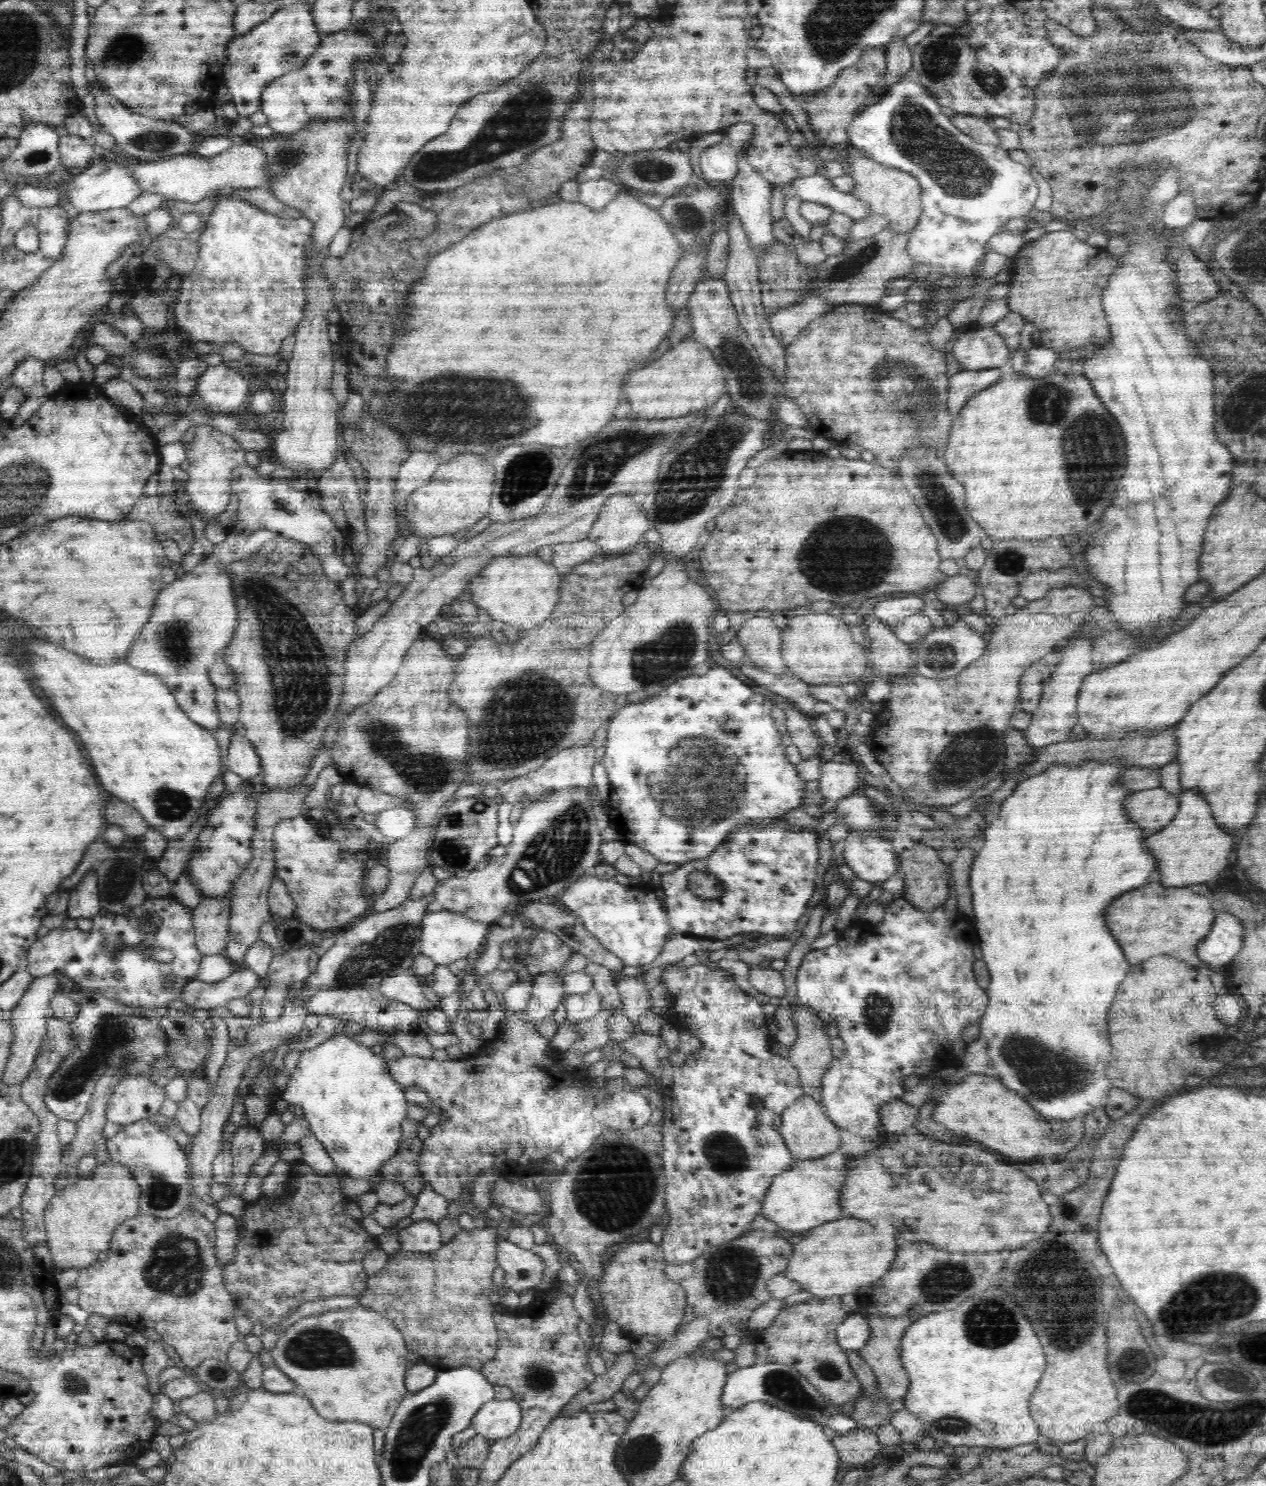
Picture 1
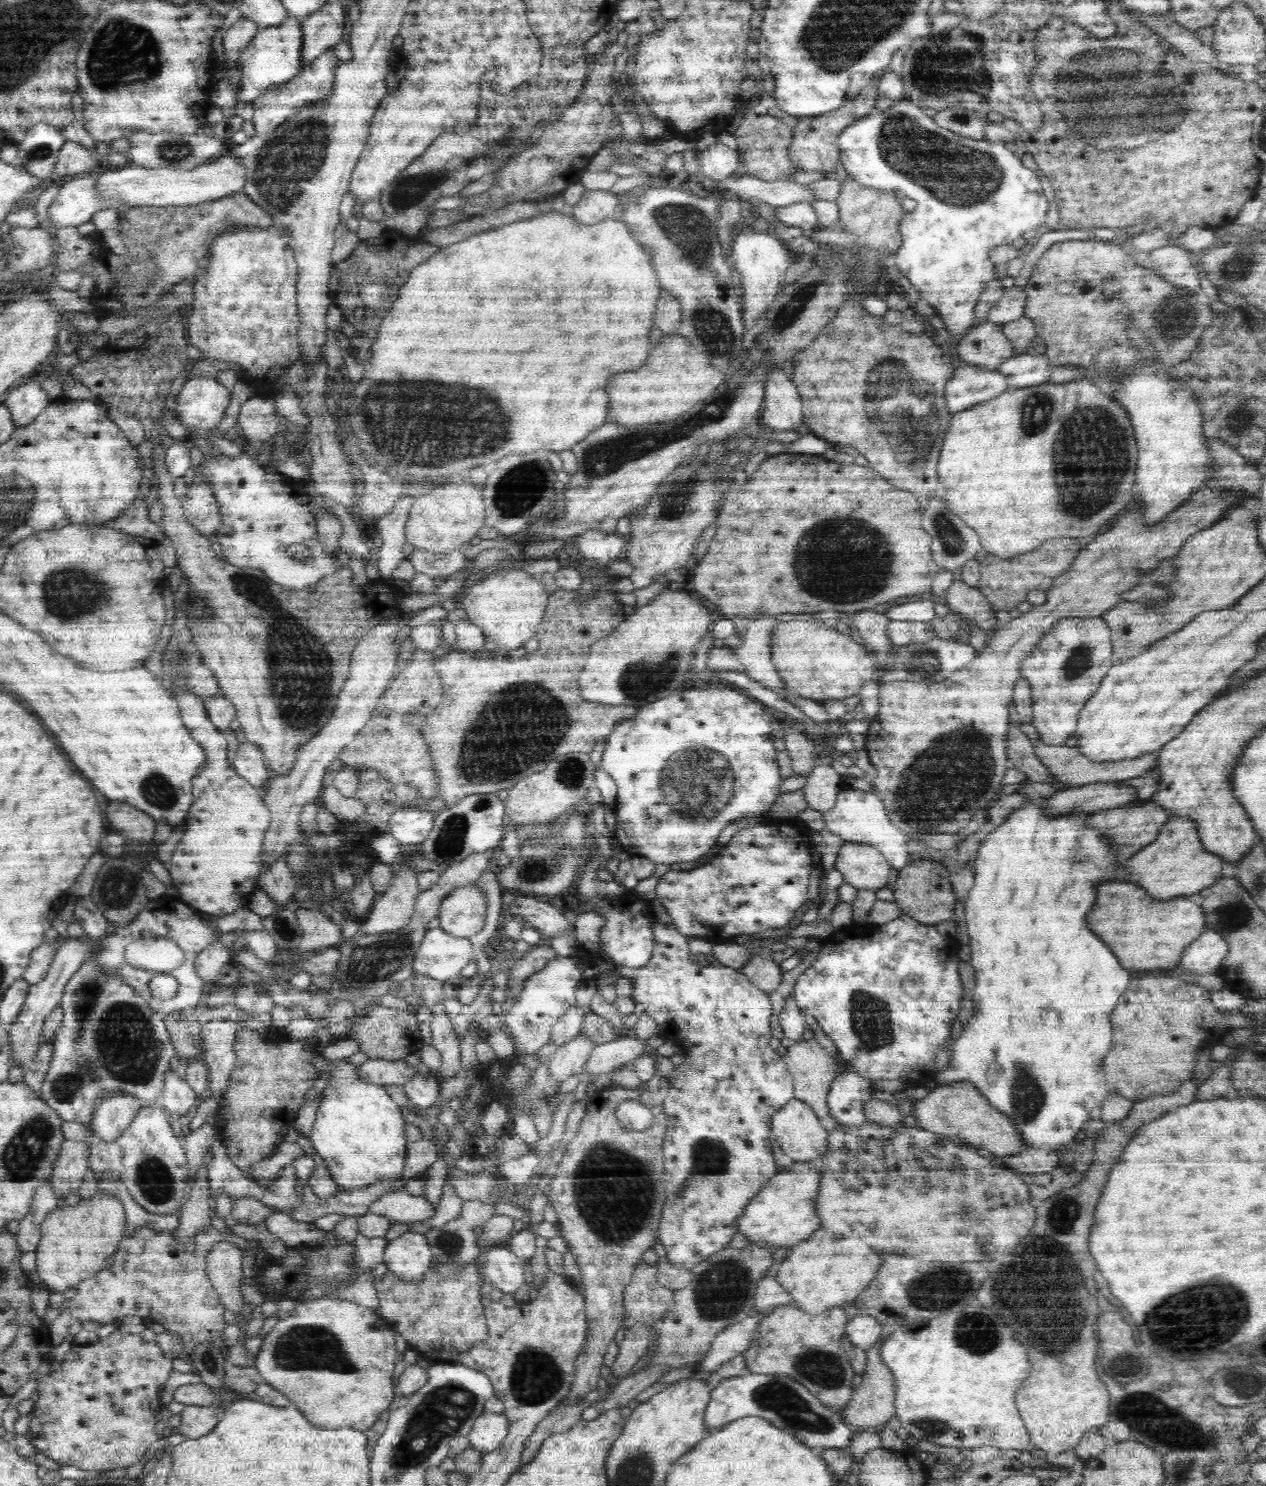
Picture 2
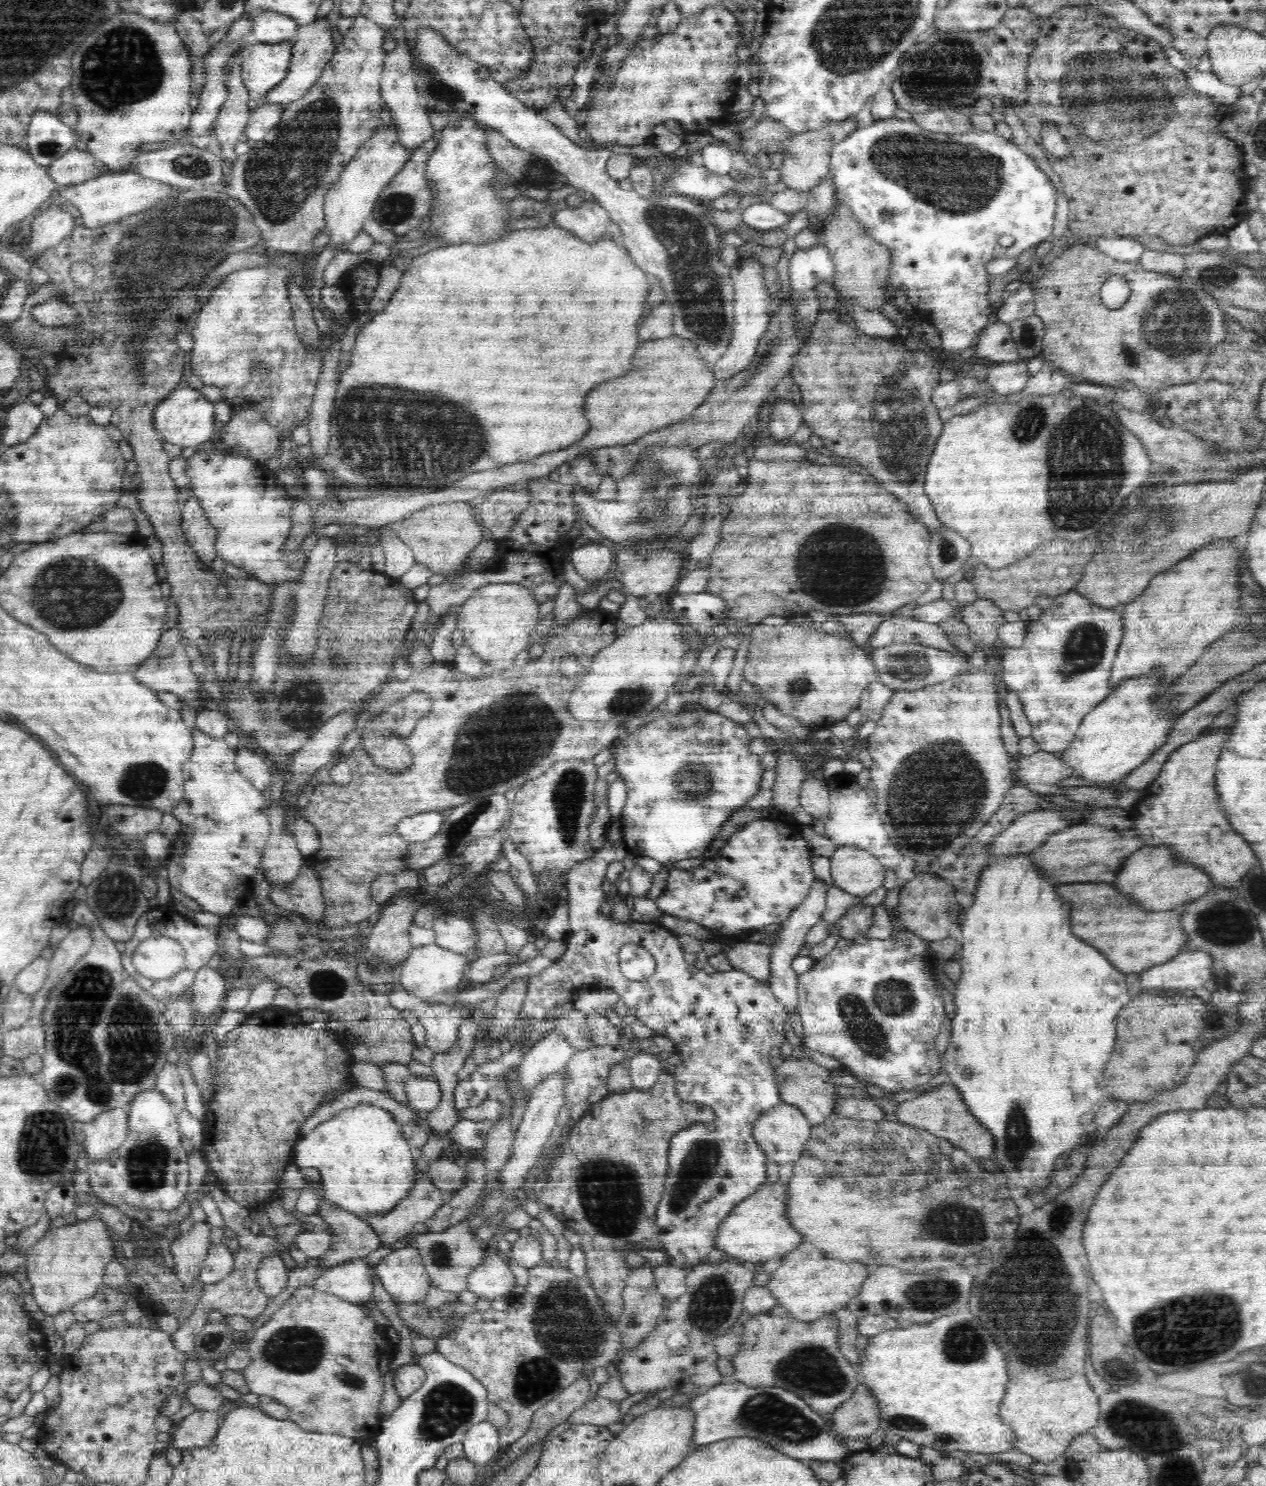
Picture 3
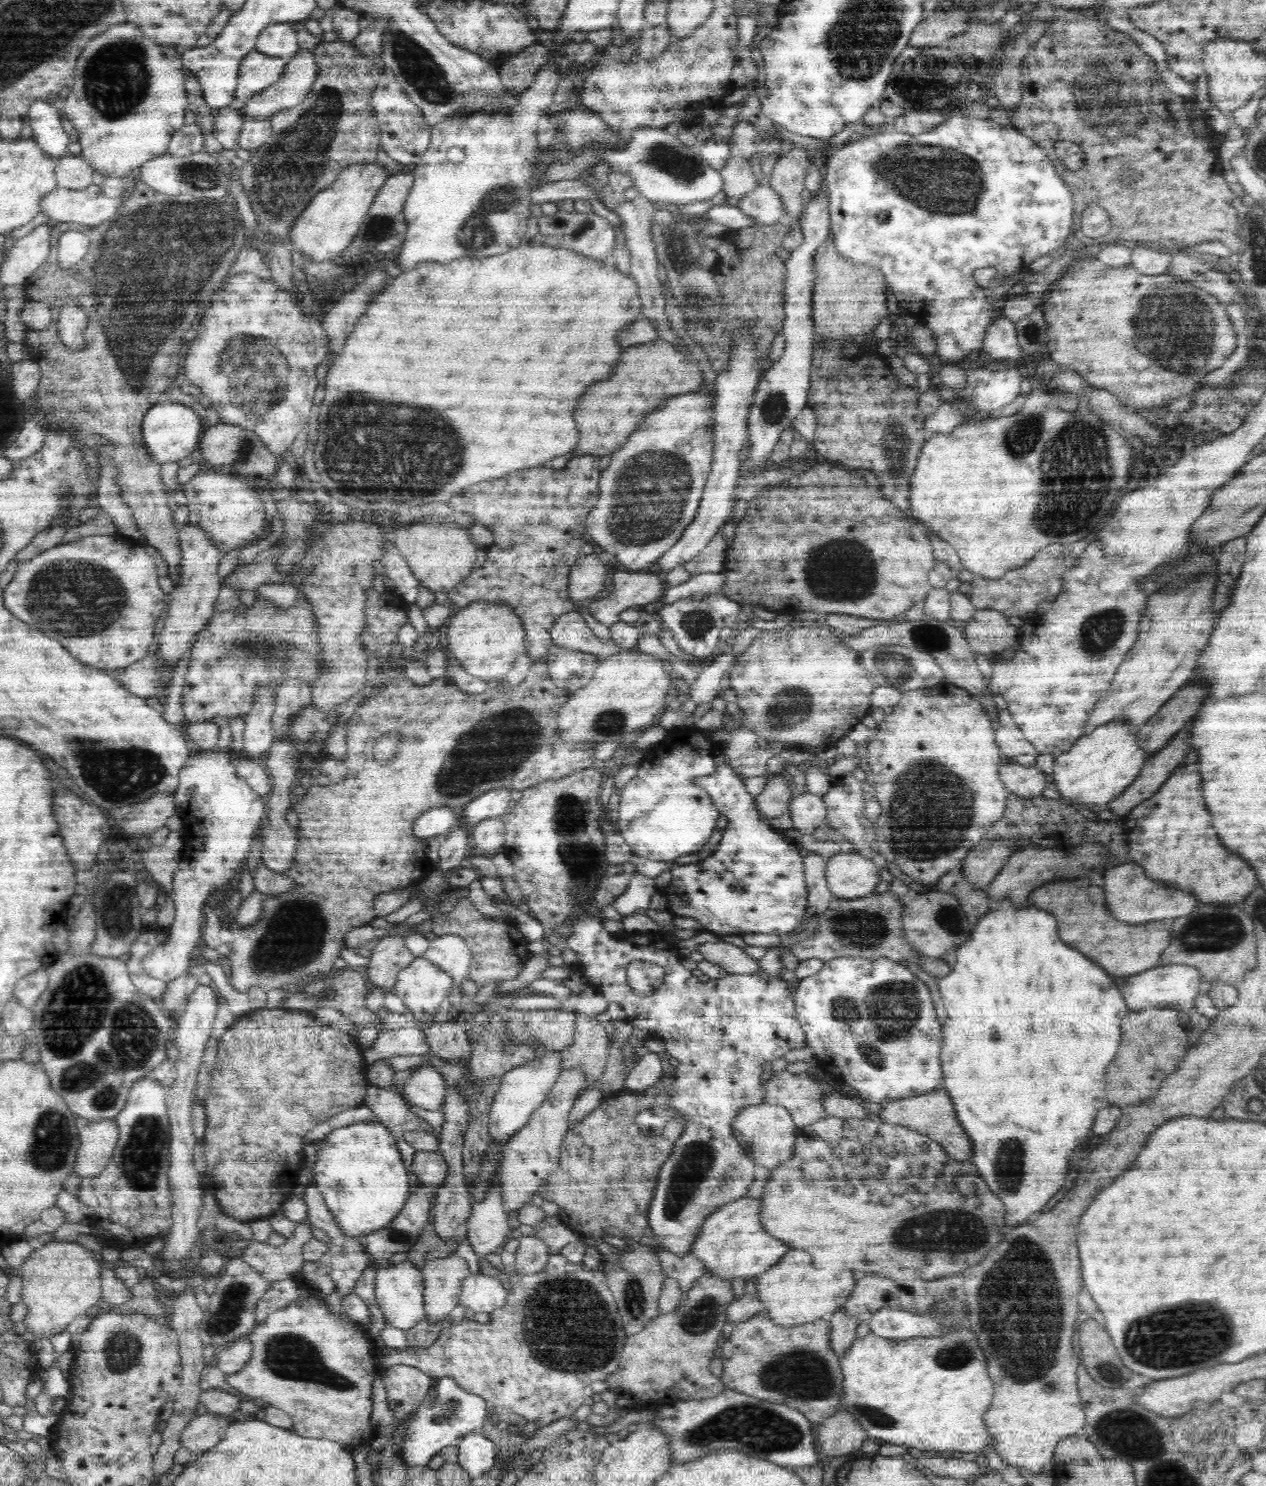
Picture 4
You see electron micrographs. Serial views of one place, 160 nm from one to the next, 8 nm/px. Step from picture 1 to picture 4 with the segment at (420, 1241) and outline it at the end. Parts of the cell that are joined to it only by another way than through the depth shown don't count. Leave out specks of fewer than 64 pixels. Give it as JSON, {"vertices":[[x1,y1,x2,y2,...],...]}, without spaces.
{"vertices":[[409,1260,396,1265,391,1264,387,1268,377,1270,375,1276,375,1299,382,1311,386,1325,408,1330,416,1326,422,1318,425,1318,425,1302,423,1299,423,1272,416,1268]]}

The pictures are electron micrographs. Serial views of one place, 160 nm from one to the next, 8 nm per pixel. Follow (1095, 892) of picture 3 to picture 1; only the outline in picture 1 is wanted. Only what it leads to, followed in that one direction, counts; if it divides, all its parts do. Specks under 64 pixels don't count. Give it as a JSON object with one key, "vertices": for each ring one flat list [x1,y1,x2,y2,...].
{"vertices":[[1148,882,1142,888,1124,892,1120,898,1112,900,1106,926,1126,956,1130,956,1130,964,1140,964,1152,956,1168,954,1198,968,1203,964,1196,957,1196,948,1208,936,1215,916,1210,900,1194,894,1190,888,1162,888,1158,882]]}

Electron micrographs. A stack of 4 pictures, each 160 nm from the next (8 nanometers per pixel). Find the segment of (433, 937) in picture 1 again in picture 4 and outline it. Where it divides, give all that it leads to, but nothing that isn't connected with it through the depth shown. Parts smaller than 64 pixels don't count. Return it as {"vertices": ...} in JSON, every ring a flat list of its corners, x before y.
{"vertices":[[424,956,415,958,410,967,398,974,393,993,414,1016,438,1015,440,1005,453,986,452,977,426,961]]}

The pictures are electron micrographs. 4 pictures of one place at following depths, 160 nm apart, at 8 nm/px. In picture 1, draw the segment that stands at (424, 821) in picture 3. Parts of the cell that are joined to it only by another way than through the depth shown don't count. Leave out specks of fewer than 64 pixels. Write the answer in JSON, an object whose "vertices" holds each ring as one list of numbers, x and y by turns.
{"vertices":[[388,808,388,810,382,810,376,815,375,825,385,836,385,841,408,836,416,828,416,815,405,808]]}

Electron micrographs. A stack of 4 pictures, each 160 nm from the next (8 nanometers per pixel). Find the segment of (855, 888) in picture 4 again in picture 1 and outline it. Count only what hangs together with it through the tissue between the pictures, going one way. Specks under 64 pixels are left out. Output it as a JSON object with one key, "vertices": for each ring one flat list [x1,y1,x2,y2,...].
{"vertices":[[850,831,845,838,843,856,855,878,879,884,897,873,898,854,880,832]]}

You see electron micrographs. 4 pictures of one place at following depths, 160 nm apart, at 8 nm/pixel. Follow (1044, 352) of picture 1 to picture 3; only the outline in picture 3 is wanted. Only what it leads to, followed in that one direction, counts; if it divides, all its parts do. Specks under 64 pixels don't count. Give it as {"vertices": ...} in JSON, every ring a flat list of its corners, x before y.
{"vertices":[[1019,359,1014,362,1000,363,1000,365,986,370,985,380,991,391,999,396,1018,394,1030,378,1026,363,1027,360]]}

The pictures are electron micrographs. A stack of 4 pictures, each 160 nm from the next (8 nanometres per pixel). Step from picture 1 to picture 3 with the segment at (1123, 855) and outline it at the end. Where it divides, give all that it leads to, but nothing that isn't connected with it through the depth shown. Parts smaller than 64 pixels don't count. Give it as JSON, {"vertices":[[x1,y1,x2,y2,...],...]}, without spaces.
{"vertices":[[1030,852,1016,854,1012,858,1004,858,1000,862,992,861,982,874,974,892,971,907,964,909,962,930,962,958,958,961,962,966,962,976,956,982,954,990,954,1006,956,1016,950,1024,950,1040,944,1054,940,1057,941,1067,946,1070,952,1085,960,1092,967,1109,978,1122,988,1129,993,1136,995,1149,991,1159,995,1160,999,1170,1006,1177,1006,1184,1012,1190,1025,1190,1026,1194,1042,1192,1050,1184,1050,1176,1056,1170,1056,1162,1062,1154,1082,1143,1086,1138,1084,1126,1094,1120,1102,1102,1106,1102,1106,1084,1104,1084,1104,1068,1110,1060,1116,1042,1116,1016,1130,1002,1130,994,1126,988,1126,976,1120,974,1108,958,1084,944,1070,932,1070,908,1068,904,1060,904,1056,894,1058,882,1047,878,1029,859]]}

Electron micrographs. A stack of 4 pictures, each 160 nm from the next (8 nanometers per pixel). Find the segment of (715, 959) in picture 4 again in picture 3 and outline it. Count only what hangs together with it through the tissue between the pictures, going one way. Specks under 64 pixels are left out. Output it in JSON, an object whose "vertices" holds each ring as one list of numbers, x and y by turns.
{"vertices":[[742,941,727,945,722,952,734,969,742,970,758,980,768,981,770,978,772,945]]}

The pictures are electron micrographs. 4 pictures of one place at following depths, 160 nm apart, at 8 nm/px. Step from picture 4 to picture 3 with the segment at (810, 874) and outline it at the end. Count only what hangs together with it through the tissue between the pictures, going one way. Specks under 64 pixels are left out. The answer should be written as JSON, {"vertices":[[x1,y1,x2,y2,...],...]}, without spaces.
{"vertices":[[815,879,798,908,791,912,787,920,777,928,777,940,772,944,772,954,770,954,770,978,769,986,778,1001,786,1008,789,1015,799,1011,799,998,797,996,798,974,792,968,792,962,799,956,799,950,803,948,806,934,814,924,822,917,822,912,826,910,826,896,828,896,828,885,822,879]]}

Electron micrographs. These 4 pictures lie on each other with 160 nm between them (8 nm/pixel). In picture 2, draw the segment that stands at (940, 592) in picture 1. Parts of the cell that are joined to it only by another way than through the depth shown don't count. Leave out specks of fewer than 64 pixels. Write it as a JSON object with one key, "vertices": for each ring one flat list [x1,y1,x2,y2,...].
{"vertices":[[956,581,950,584,941,603,948,611,960,613,965,619,977,622,988,635,1000,626,994,616,995,609,978,587,972,588,965,582]]}

